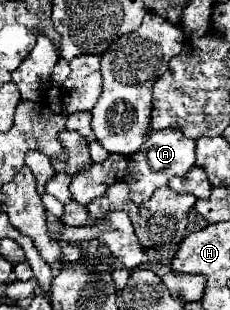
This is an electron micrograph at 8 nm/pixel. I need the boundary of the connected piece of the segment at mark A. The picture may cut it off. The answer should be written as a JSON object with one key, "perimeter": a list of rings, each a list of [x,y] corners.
{"perimeter":[[[150,129],[144,145],[132,157],[128,157],[128,169],[124,181],[130,187],[130,199],[140,205],[152,197],[158,187],[164,187],[170,177],[186,175],[194,167],[194,141],[180,135],[180,131],[154,131]]]}

